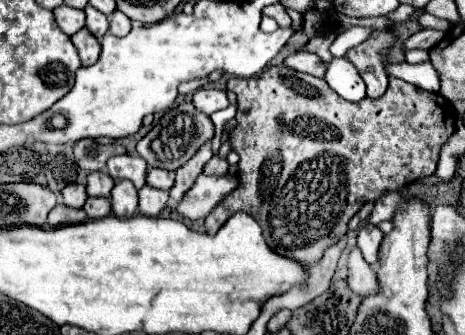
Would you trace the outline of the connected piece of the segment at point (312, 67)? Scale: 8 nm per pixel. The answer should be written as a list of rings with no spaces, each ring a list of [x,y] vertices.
[[[306,50],[302,52],[294,52],[290,54],[284,64],[296,72],[306,72],[306,74],[312,74],[312,76],[318,76],[322,78],[324,72],[326,72],[326,64],[316,56],[316,54],[310,54]]]

